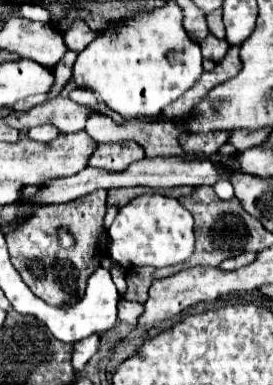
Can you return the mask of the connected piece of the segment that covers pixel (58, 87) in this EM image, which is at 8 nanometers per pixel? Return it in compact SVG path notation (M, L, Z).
M68 50L66 54L64 54L64 60L60 60L60 64L54 68L54 76L56 76L56 82L54 82L54 88L48 92L48 100L52 100L52 98L56 98L62 90L64 90L64 86L70 82L70 78L72 78L72 66L74 66L74 60L76 60L76 54L72 52L72 50Z

